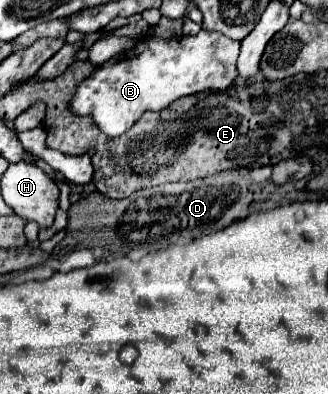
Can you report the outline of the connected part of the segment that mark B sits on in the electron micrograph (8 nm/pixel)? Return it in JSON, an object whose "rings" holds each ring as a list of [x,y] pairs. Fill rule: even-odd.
{"rings":[[[200,31],[194,37],[182,35],[170,41],[142,37],[132,51],[106,61],[94,71],[94,75],[90,75],[90,79],[84,79],[78,85],[78,91],[74,95],[74,111],[78,111],[78,115],[90,115],[98,123],[102,133],[110,137],[118,137],[126,133],[146,111],[162,111],[172,101],[186,95],[194,95],[202,91],[226,91],[236,79],[238,51],[240,51],[238,41],[232,41],[230,37],[216,31]]]}

